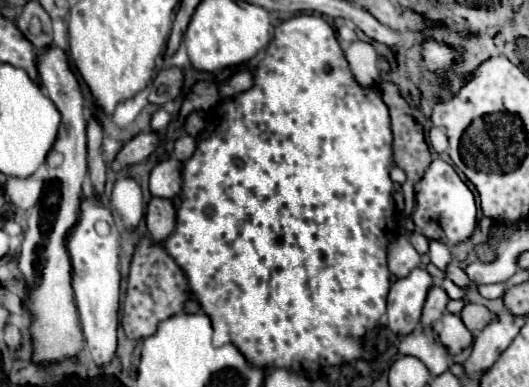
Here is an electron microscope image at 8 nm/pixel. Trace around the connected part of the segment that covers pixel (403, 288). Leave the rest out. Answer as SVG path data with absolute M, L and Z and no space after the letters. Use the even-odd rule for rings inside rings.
M416 267L410 275L392 283L388 293L388 329L396 335L408 335L414 331L422 315L426 293L432 285L432 277L426 269Z

